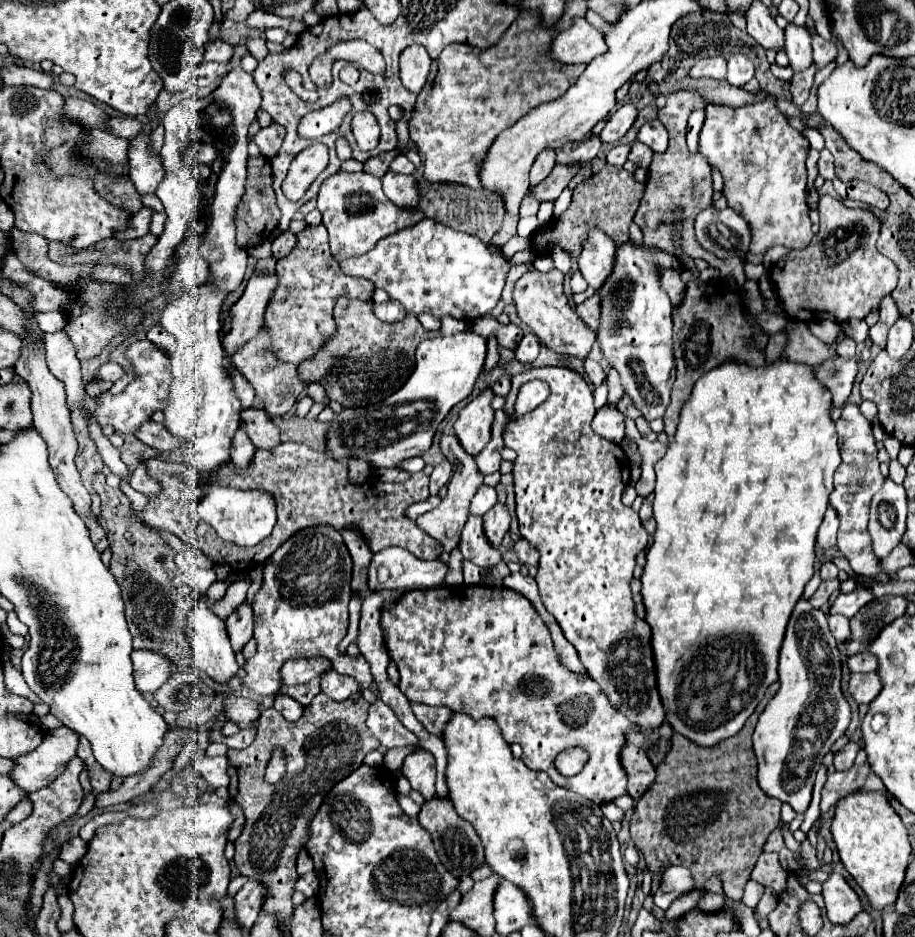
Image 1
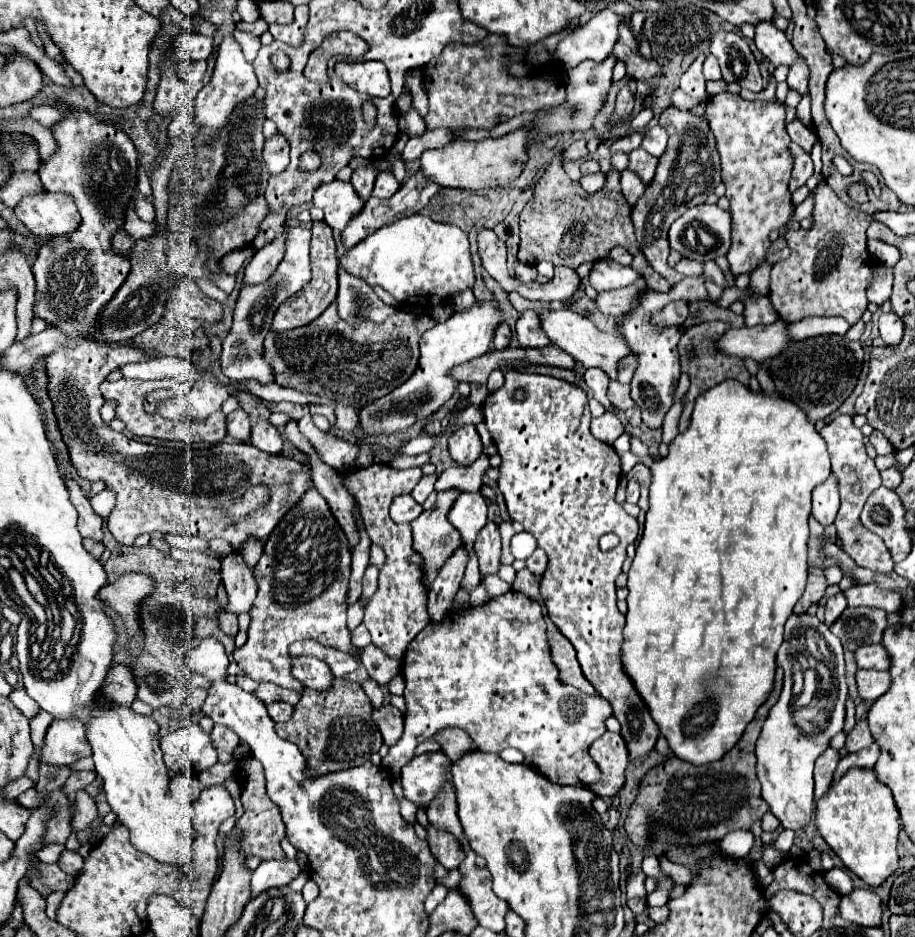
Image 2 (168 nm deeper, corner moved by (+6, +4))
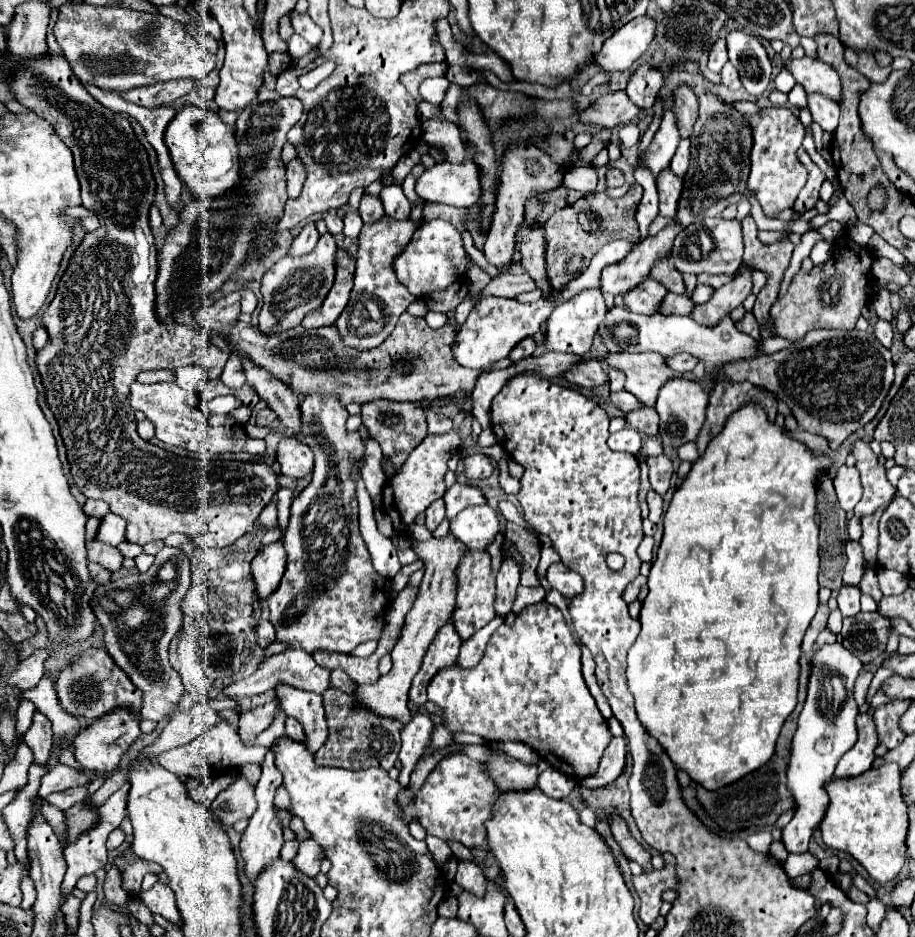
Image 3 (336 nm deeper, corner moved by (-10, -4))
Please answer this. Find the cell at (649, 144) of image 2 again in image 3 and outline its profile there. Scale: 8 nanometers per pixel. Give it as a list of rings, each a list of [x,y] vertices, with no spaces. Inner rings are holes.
[[[682,140],[674,158],[672,158],[672,164],[670,164],[670,170],[676,174],[676,176],[684,176],[688,172],[688,166],[690,166],[690,140]]]

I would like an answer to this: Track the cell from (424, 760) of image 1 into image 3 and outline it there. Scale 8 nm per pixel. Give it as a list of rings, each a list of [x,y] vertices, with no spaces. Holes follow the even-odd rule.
[[[448,754],[428,774],[418,790],[404,788],[397,797],[406,824],[418,820],[424,830],[442,840],[454,840],[466,848],[488,850],[488,836],[484,822],[492,818],[492,806],[502,790],[484,774],[484,764],[470,760],[466,754]]]

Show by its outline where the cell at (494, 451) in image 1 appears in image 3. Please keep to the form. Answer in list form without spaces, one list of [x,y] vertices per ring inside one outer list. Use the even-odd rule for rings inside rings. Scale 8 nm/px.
[[[454,484],[452,488],[446,490],[444,494],[444,504],[446,504],[446,518],[454,518],[458,512],[462,512],[468,506],[480,506],[484,504],[486,498],[478,488],[472,486],[462,486],[462,484]]]

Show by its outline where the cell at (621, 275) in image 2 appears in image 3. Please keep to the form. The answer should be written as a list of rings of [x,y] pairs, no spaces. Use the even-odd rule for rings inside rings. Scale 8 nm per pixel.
[[[646,278],[644,284],[630,290],[628,294],[624,294],[624,302],[632,312],[652,316],[652,314],[660,312],[660,302],[664,300],[666,294],[668,294],[668,290],[664,290],[664,286],[660,286],[660,282]]]

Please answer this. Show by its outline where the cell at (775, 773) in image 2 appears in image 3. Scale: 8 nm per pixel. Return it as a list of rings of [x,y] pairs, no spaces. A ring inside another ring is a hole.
[[[840,642],[824,646],[822,650],[814,652],[812,656],[812,676],[810,676],[810,688],[808,688],[808,700],[804,704],[804,710],[798,720],[798,730],[792,740],[792,756],[790,756],[790,766],[788,766],[788,788],[796,798],[796,814],[794,818],[782,828],[782,844],[788,852],[806,852],[810,842],[810,836],[814,828],[818,828],[820,820],[826,814],[828,808],[828,794],[824,790],[824,784],[832,778],[834,768],[838,760],[844,756],[846,750],[850,750],[856,744],[856,716],[858,716],[858,704],[852,698],[852,686],[854,680],[858,678],[862,670],[862,662],[850,654]],[[826,658],[832,658],[832,672],[836,672],[844,686],[846,686],[846,700],[840,708],[838,714],[826,716],[820,712],[820,694],[822,694],[822,682],[828,678],[828,668],[830,662]]]

